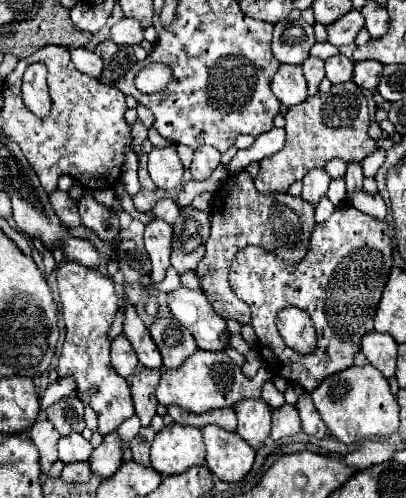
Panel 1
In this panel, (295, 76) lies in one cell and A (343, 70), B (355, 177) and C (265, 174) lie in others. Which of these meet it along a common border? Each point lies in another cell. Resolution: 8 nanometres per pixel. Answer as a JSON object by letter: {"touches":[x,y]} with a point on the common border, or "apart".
{"A":"apart","B":"apart","C":{"touches":[299,103]}}

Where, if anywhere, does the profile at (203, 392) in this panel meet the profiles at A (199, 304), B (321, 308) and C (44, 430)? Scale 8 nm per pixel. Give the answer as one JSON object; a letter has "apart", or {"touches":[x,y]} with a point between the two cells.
{"A":{"touches":[211,352]},"B":{"touches":[268,369]},"C":"apart"}

